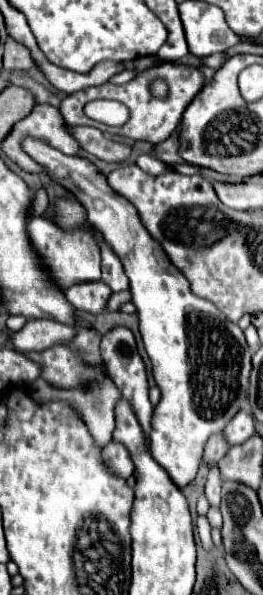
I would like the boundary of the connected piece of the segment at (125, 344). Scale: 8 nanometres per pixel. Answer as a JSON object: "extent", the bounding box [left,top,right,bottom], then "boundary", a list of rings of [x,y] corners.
{"extent":[100,328,154,446],"boundary":[[[114,328],[112,332],[104,334],[102,344],[100,344],[100,352],[102,352],[102,358],[104,358],[104,364],[106,364],[106,370],[108,370],[110,380],[118,386],[118,390],[124,396],[124,400],[128,400],[132,404],[134,414],[138,414],[138,418],[142,420],[144,434],[146,434],[146,446],[148,446],[150,444],[148,438],[150,438],[150,430],[152,430],[152,412],[154,412],[154,406],[148,400],[148,388],[150,386],[148,386],[146,366],[144,366],[140,354],[138,354],[134,334],[128,328]]]}

